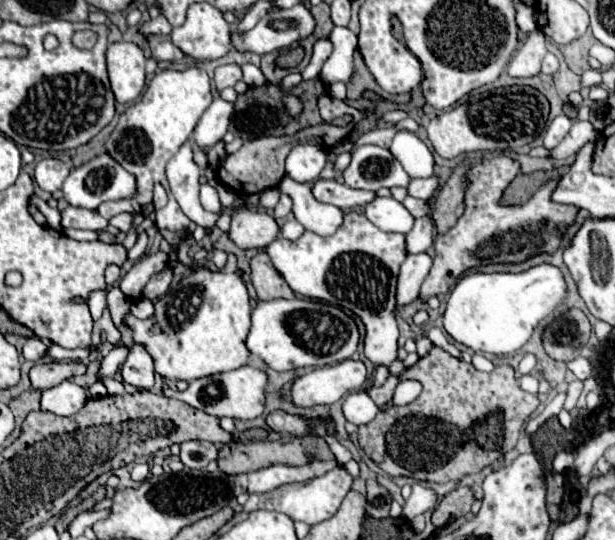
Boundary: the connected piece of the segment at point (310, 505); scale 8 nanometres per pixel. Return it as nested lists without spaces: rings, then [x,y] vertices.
[[[337,466],[331,472],[315,478],[315,480],[303,482],[303,484],[285,484],[285,486],[279,486],[277,490],[271,490],[271,492],[251,494],[243,508],[245,508],[245,512],[251,512],[251,510],[271,510],[273,508],[277,512],[287,514],[295,522],[317,524],[317,522],[323,522],[323,520],[331,518],[337,512],[341,500],[351,490],[351,484],[353,484],[353,480],[347,474],[347,470],[341,468],[341,466]]]

